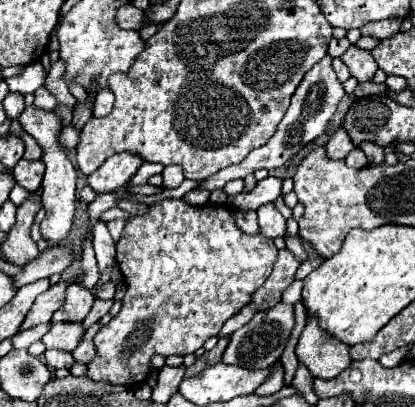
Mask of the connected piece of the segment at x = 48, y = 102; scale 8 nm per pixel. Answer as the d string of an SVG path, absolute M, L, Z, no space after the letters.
M40 87L36 93L34 93L34 105L36 107L42 107L42 109L54 109L56 107L56 99L54 95L46 89L46 87Z

